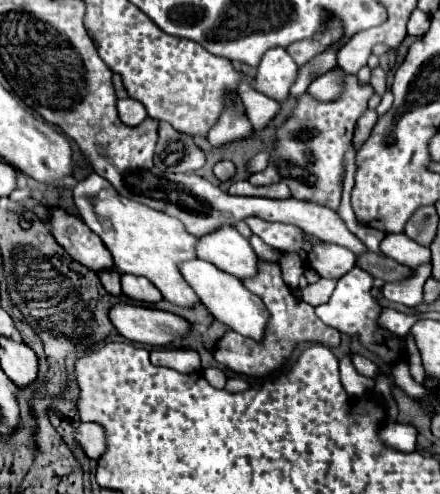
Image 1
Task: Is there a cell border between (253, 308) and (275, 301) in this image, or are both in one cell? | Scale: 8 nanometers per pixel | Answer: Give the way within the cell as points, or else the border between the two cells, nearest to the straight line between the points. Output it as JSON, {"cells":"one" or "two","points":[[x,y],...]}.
{"cells":"two","points":[[265,334],[268,320],[267,307],[259,296],[253,294],[243,283]]}

